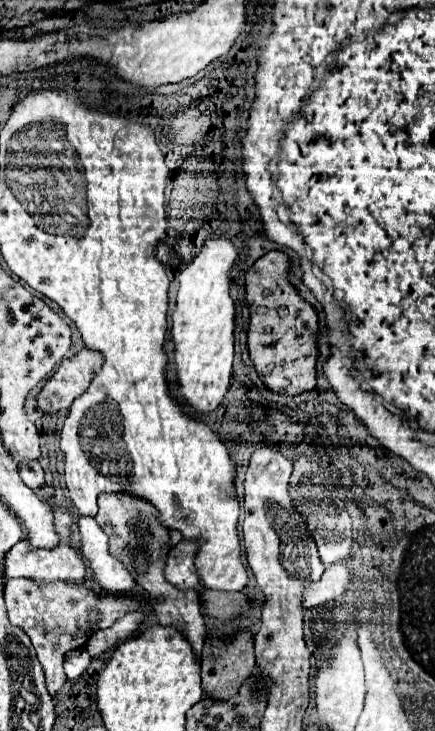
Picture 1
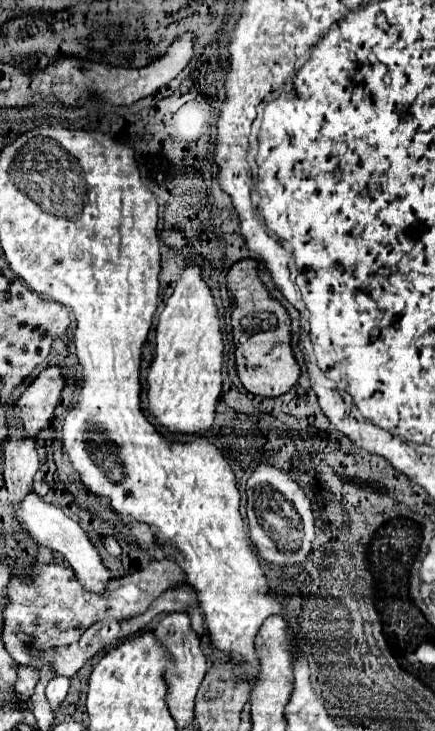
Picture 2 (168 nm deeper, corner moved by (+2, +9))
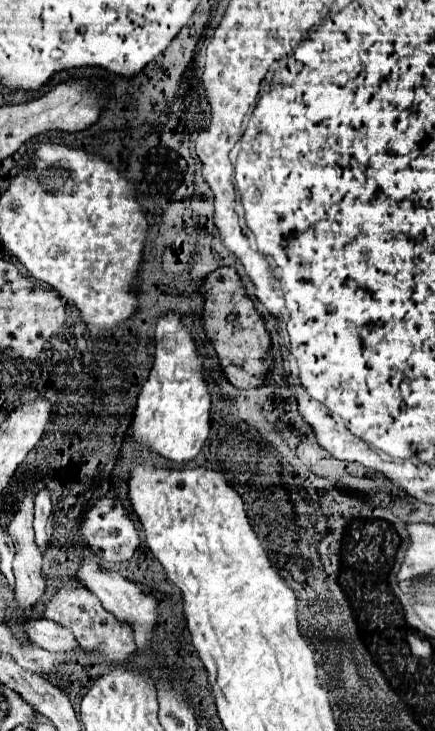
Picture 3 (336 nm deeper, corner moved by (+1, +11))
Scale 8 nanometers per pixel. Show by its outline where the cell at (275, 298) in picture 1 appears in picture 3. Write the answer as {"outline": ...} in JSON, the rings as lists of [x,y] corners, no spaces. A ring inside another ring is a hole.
{"outline":[[[222,267],[208,273],[198,289],[204,297],[204,331],[214,345],[220,359],[224,379],[228,379],[238,389],[250,389],[264,385],[266,373],[272,367],[272,359],[266,355],[270,349],[270,335],[264,327],[262,315],[256,313],[254,303],[246,297],[240,277],[232,267]]]}

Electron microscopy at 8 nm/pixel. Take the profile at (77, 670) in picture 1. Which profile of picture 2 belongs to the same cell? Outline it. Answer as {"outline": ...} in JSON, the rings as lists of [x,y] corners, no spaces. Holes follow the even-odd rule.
{"outline":[[[55,677],[49,681],[49,687],[47,687],[47,699],[53,713],[57,713],[65,695],[67,695],[67,689],[69,689],[69,679],[67,677]]]}

